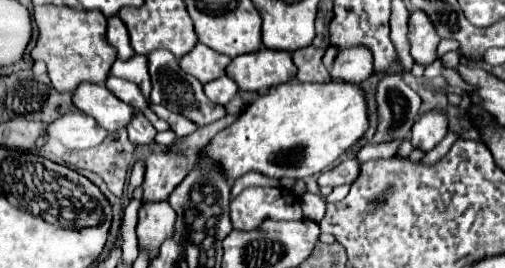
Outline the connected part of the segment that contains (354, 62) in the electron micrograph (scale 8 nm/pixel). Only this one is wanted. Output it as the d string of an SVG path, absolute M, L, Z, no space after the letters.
M357 44L357 46L349 46L343 48L335 62L333 62L333 70L331 76L335 80L345 80L349 84L359 84L363 80L367 80L373 72L373 54L369 52L367 46Z

